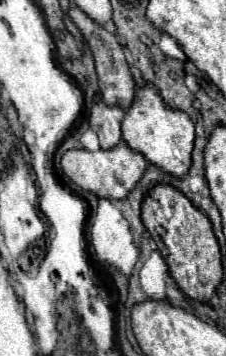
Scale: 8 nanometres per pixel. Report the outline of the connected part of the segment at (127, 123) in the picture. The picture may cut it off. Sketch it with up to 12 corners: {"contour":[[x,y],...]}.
{"contour":[[155,85],[137,87],[121,121],[131,149],[175,177],[195,139],[185,111]]}

